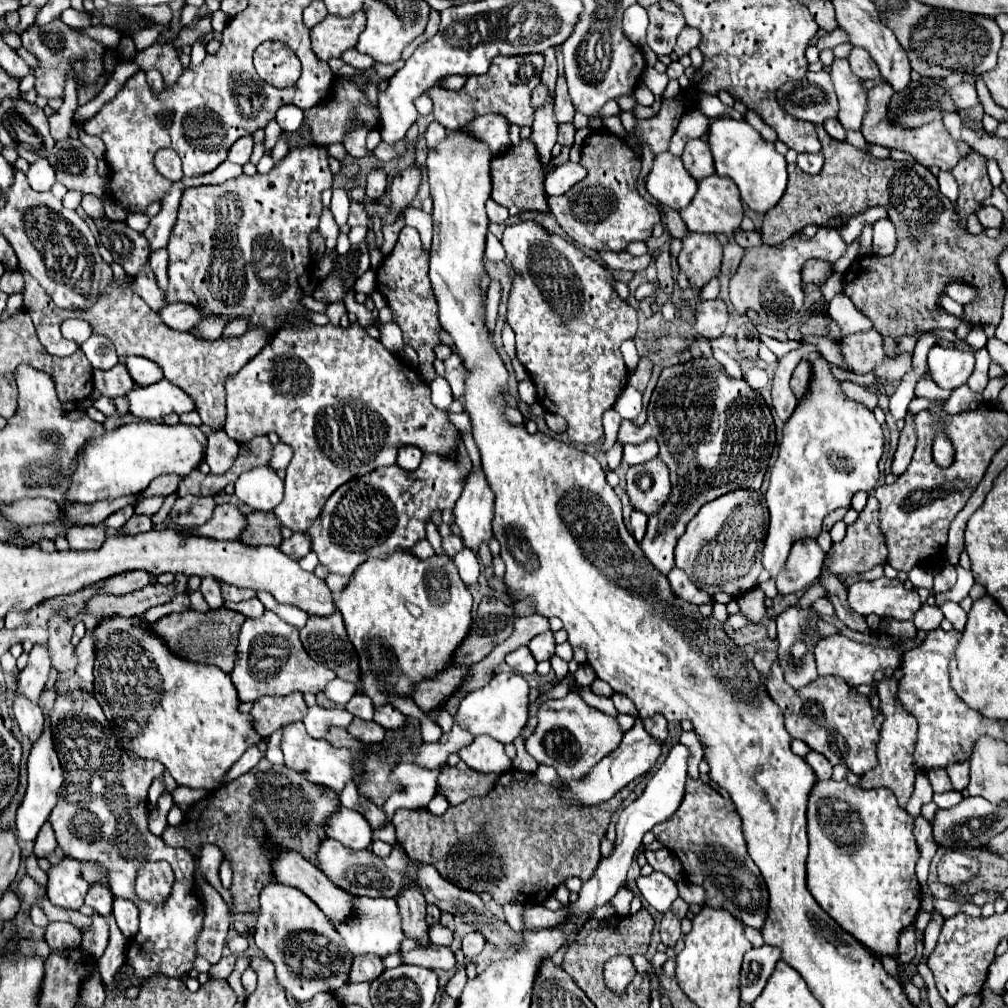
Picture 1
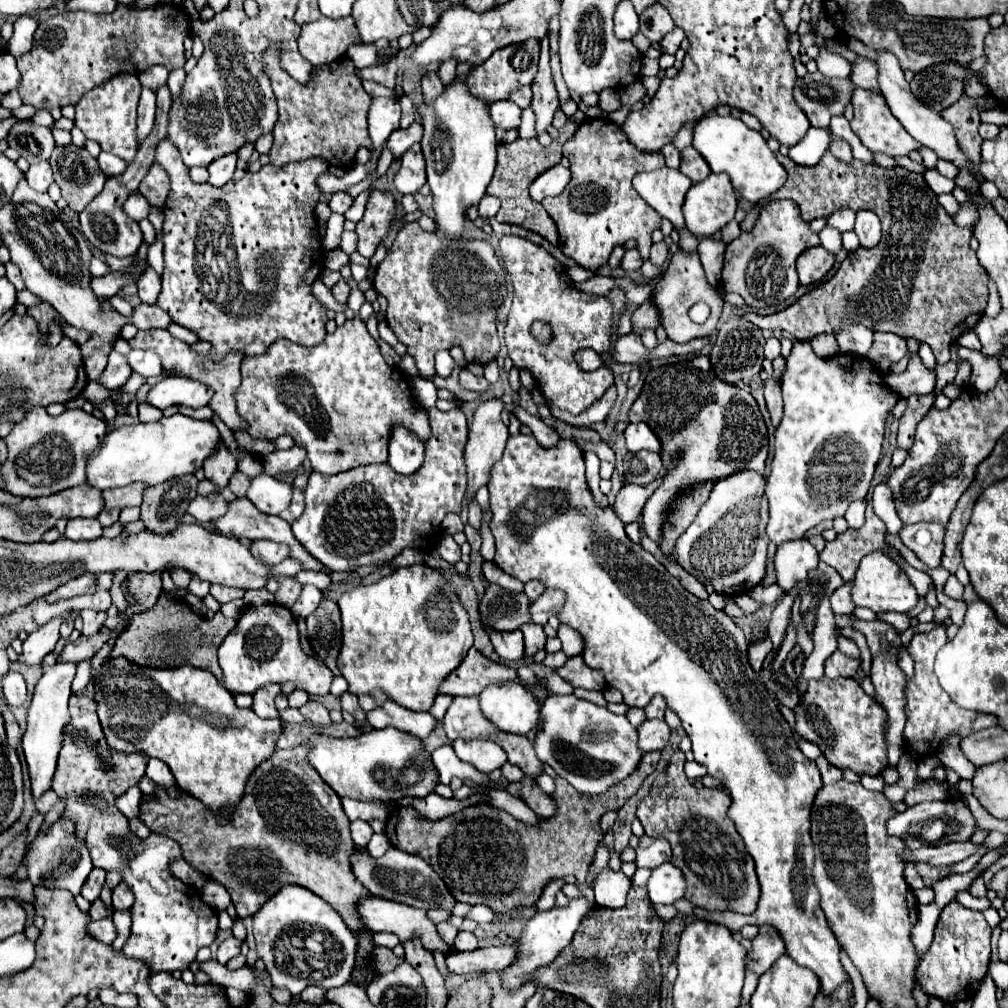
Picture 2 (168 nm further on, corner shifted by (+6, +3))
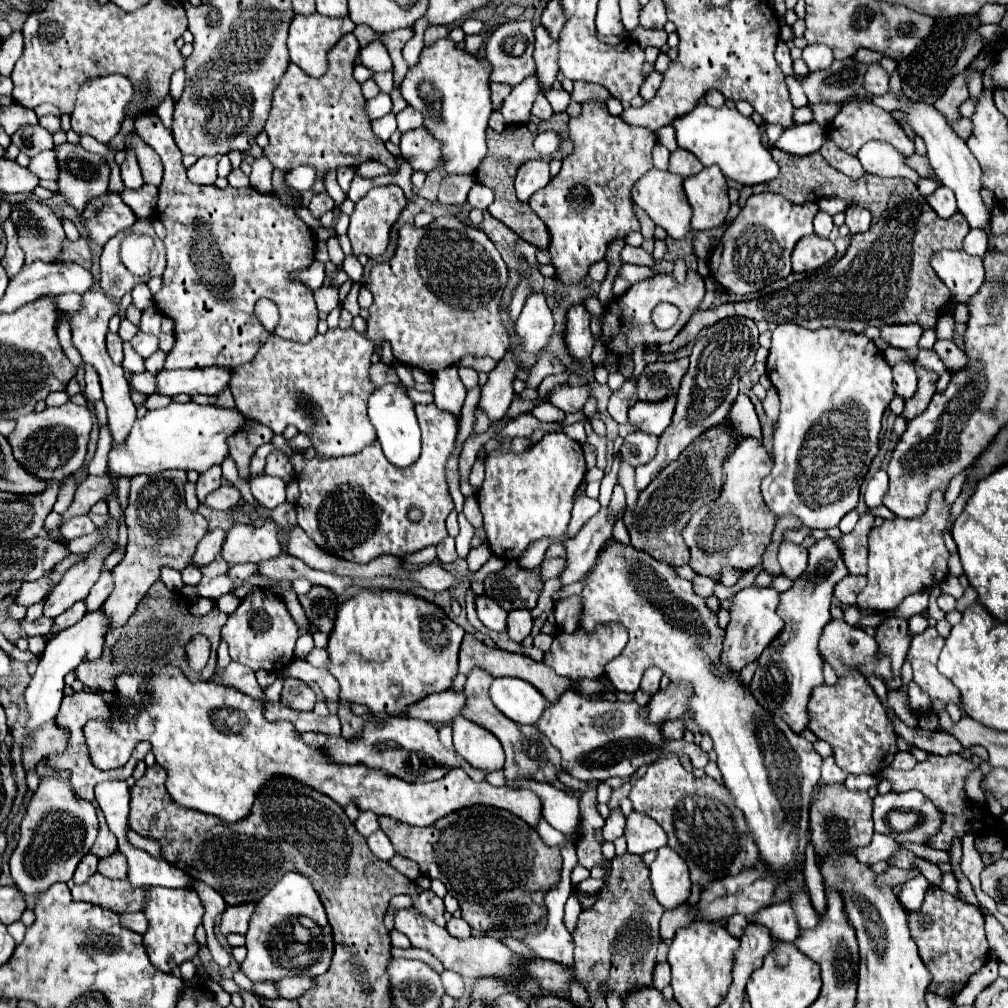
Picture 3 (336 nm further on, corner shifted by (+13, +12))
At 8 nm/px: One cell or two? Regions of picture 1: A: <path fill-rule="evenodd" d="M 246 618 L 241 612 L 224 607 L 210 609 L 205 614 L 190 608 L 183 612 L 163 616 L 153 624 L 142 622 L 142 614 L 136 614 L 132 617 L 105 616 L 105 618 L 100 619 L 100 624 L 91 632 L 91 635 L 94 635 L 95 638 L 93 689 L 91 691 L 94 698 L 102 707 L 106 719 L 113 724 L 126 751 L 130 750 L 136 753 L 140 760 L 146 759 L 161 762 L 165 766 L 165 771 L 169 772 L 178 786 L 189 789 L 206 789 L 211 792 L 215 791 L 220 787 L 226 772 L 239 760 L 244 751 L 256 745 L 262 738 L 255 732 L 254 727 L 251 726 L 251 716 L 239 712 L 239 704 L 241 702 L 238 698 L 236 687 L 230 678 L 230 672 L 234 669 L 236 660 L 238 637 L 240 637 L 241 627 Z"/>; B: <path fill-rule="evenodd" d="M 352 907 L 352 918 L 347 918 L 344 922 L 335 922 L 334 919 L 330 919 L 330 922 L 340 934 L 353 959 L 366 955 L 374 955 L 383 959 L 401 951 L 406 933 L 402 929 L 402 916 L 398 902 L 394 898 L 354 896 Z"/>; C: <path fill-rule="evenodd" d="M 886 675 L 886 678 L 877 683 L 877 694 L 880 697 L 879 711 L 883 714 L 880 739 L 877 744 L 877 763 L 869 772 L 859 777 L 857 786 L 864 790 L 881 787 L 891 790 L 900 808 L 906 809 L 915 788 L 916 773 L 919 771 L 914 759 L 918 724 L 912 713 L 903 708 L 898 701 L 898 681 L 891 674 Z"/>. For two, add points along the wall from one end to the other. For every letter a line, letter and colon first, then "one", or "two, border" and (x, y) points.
A: two, border (153, 624), (151, 627), (176, 654), (195, 662), (213, 663), (229, 675)
B: one
C: one

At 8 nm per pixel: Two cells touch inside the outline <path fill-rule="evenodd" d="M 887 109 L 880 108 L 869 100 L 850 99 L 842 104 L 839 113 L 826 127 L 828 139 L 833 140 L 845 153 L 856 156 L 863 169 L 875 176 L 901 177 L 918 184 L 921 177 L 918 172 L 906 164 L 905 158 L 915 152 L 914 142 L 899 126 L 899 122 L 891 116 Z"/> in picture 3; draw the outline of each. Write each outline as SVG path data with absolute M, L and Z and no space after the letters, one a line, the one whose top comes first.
M850 99L842 104L839 113L835 115L833 121L826 127L828 139L833 140L838 148L843 149L845 153L856 156L863 145L870 144L872 141L890 144L894 146L905 157L909 157L915 152L914 142L899 126L899 122L891 116L887 109L880 108L869 100Z
M872 141L863 145L856 157L864 170L875 176L907 178L914 184L918 184L922 177L906 164L906 157L901 152L887 143Z

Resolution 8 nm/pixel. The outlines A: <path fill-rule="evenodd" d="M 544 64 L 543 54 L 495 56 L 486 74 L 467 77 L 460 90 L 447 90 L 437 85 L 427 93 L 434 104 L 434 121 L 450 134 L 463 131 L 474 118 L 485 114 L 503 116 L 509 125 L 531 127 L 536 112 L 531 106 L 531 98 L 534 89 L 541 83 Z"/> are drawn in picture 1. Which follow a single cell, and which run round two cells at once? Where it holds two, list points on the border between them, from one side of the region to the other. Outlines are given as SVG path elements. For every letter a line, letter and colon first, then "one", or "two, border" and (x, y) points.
A: one

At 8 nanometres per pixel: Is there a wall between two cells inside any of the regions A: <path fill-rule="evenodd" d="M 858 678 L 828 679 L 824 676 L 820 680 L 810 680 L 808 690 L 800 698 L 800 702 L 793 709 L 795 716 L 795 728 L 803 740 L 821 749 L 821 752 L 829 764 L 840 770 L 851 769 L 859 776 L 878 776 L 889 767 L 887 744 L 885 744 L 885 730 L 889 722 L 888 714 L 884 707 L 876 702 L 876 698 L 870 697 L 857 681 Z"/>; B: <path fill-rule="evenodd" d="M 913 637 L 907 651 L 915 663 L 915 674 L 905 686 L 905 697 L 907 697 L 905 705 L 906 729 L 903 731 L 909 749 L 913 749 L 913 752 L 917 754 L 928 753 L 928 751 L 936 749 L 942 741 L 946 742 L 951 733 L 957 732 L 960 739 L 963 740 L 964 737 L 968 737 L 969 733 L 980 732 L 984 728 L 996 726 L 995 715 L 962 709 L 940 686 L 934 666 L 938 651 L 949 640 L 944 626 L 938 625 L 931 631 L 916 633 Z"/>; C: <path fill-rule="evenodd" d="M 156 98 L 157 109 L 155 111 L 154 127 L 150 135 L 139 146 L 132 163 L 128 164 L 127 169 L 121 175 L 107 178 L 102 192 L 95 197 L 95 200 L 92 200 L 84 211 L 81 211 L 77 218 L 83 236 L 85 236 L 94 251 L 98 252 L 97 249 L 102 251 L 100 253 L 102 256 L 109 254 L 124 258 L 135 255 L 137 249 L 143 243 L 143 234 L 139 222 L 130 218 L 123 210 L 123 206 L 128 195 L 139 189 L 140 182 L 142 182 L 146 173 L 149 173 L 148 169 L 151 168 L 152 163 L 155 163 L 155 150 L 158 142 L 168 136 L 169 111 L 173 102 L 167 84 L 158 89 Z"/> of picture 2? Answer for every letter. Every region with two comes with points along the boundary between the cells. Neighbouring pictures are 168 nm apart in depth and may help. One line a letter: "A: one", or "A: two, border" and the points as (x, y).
A: one
B: one
C: one

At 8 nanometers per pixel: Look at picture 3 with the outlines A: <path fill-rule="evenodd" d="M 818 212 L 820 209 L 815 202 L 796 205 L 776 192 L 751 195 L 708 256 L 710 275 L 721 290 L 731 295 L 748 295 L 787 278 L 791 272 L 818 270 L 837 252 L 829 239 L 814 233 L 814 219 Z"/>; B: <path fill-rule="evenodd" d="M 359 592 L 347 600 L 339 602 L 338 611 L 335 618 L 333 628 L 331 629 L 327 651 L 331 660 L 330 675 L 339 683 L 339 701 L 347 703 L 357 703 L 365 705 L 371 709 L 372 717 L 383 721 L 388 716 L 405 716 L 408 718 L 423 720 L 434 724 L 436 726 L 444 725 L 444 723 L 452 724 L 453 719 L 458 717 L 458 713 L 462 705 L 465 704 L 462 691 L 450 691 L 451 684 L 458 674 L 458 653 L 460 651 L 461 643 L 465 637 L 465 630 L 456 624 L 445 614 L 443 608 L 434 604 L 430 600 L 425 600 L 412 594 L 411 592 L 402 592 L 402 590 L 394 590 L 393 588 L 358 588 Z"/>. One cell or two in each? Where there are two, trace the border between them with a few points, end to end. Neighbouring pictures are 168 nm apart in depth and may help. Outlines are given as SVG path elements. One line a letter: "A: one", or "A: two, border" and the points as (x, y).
A: two, border (814, 233), (804, 235), (796, 242), (789, 257), (792, 271)
B: two, border (448, 690), (426, 695), (411, 703), (402, 714)

